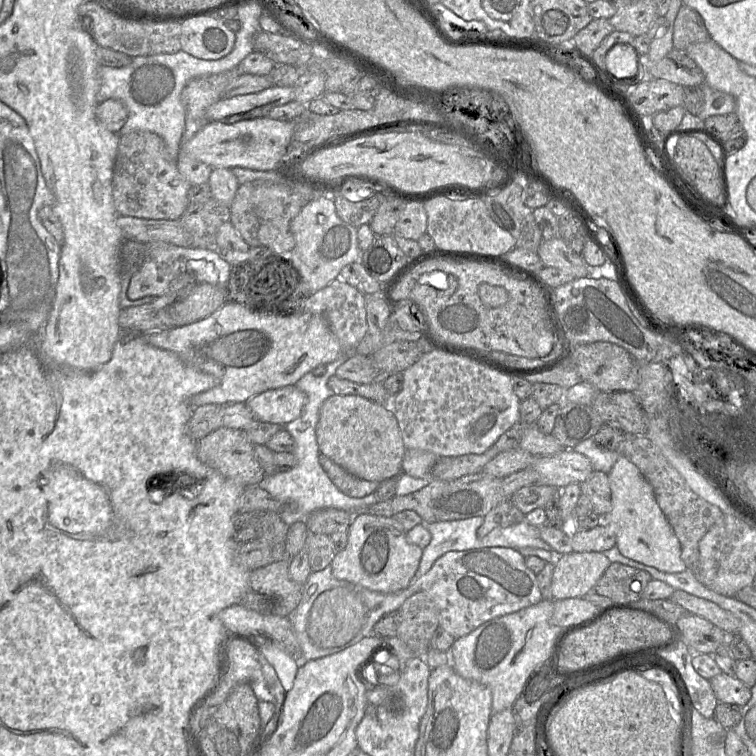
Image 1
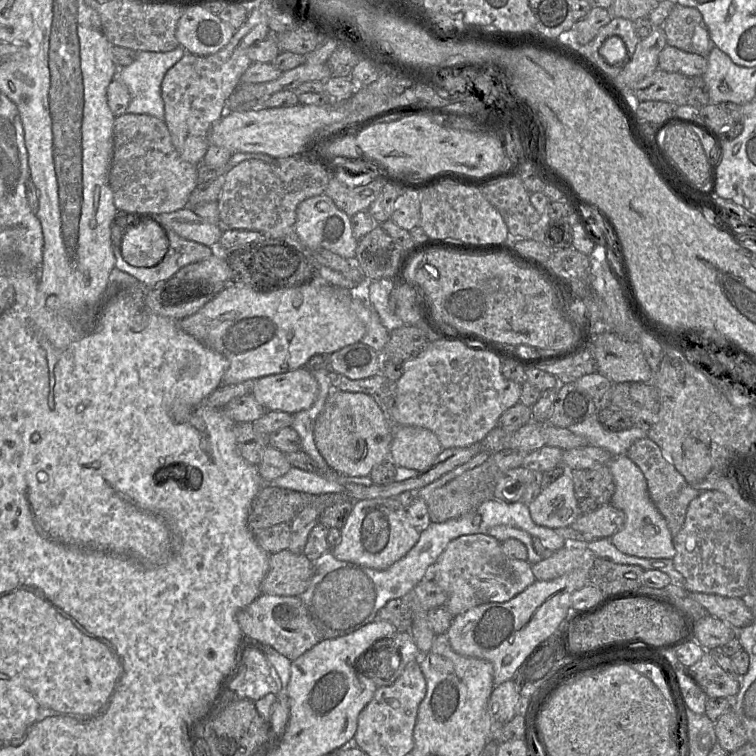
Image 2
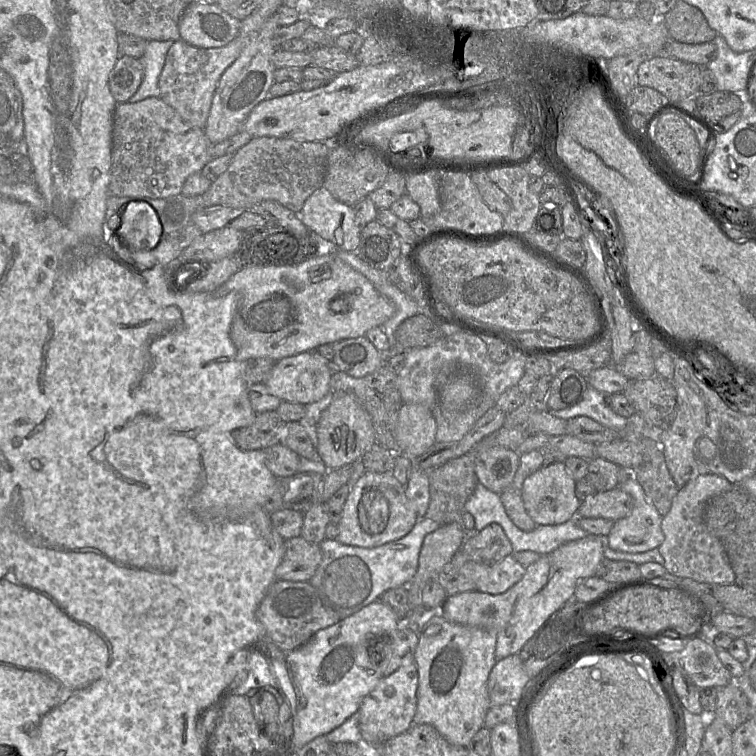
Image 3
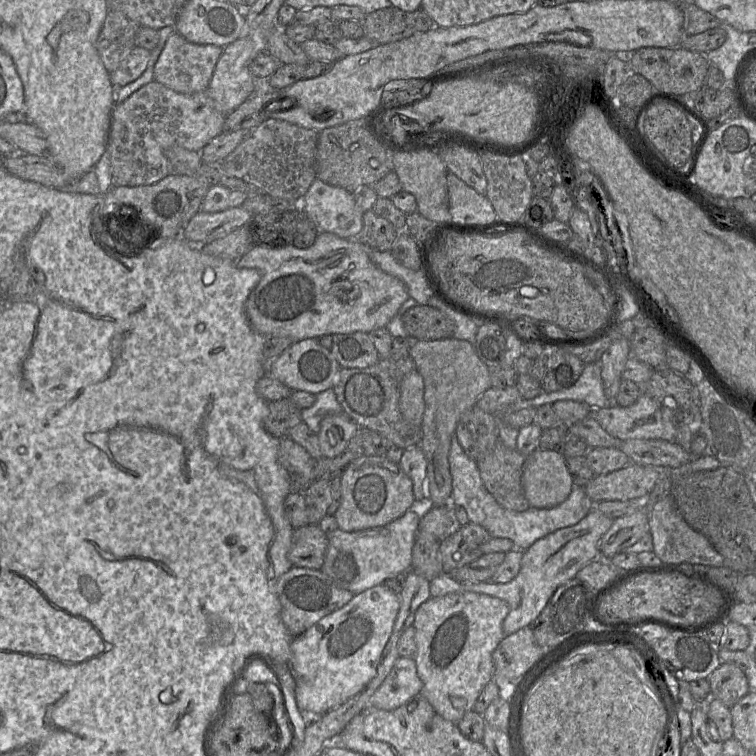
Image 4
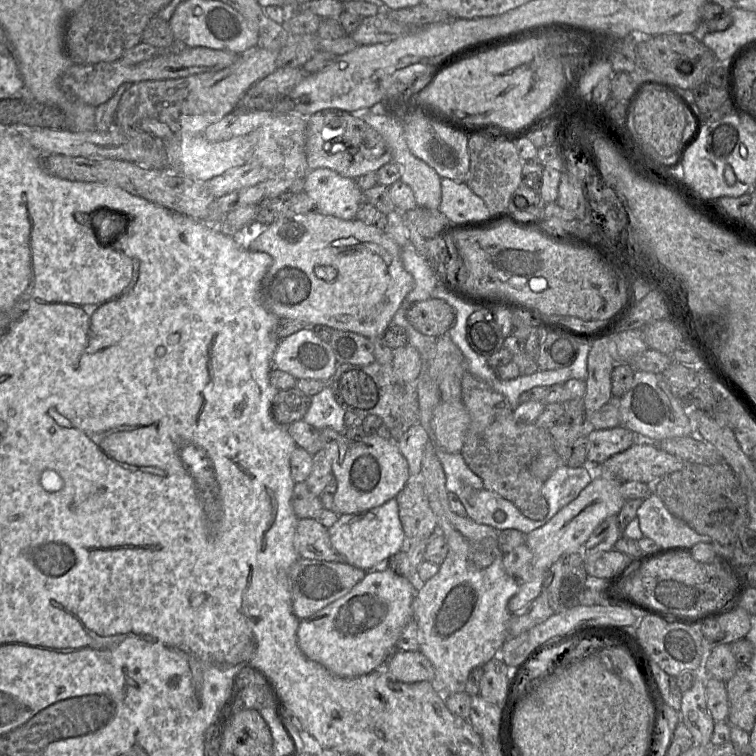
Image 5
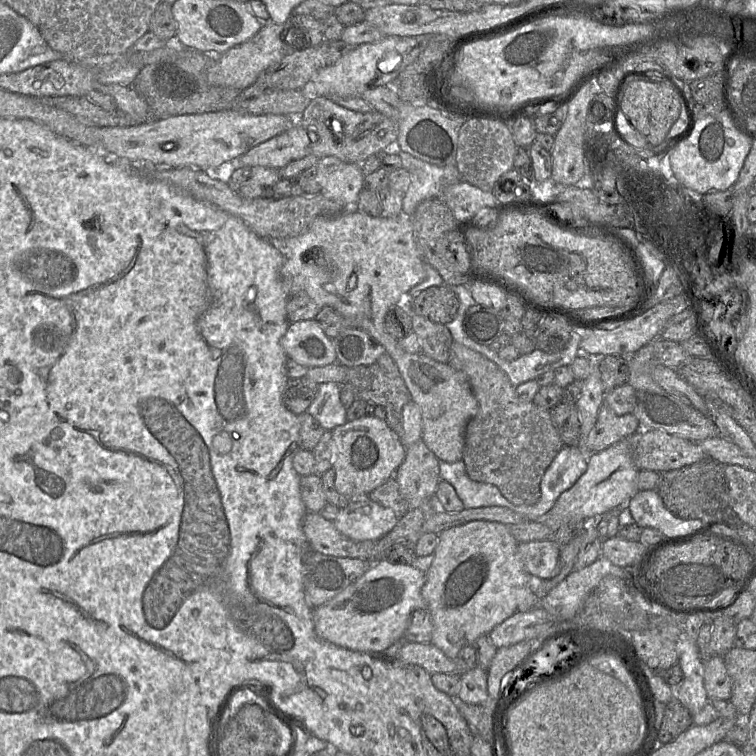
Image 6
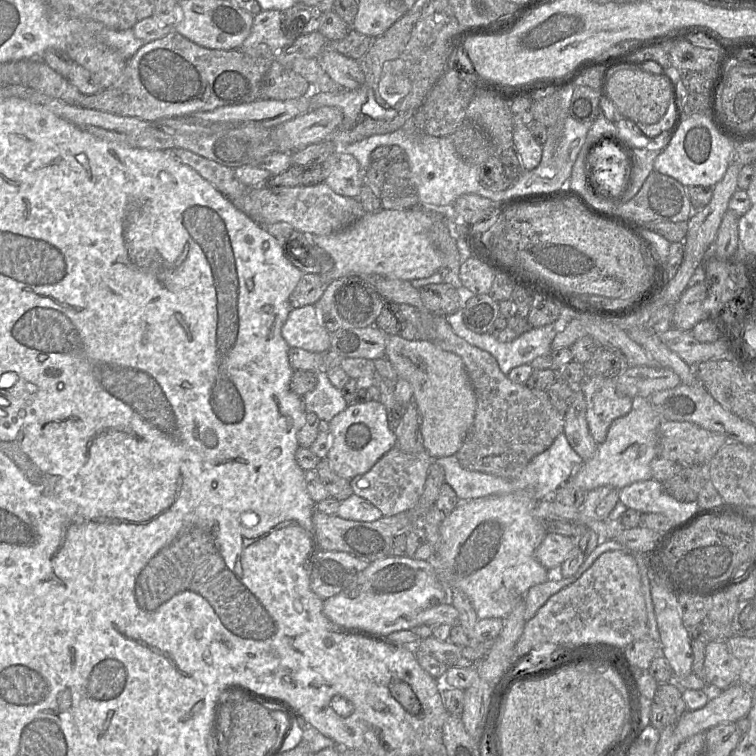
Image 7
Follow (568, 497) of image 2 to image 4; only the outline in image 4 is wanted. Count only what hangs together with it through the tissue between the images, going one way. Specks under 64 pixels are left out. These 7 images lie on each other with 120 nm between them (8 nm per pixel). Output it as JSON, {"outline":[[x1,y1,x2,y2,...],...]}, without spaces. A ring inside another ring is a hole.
{"outline":[[539,447,525,458,522,487,530,507,547,509,561,504,569,497,573,484,562,454]]}

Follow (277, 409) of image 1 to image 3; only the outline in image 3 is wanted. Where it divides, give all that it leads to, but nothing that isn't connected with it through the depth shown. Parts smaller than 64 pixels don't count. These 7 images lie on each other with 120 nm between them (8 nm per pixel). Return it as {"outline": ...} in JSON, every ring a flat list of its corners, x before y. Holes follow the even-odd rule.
{"outline":[[307,351,275,362,265,385,269,392,281,401,308,405,332,392,330,386,331,375,332,368,327,360,317,351]]}

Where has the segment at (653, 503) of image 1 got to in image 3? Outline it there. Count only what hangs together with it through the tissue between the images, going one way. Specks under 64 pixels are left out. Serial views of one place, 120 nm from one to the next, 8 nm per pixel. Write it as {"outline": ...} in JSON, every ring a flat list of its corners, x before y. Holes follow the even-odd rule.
{"outline":[[624,471,619,487,633,498,634,506,627,517,615,521,607,536,609,547,627,553,658,548,664,541,662,516,632,473]]}

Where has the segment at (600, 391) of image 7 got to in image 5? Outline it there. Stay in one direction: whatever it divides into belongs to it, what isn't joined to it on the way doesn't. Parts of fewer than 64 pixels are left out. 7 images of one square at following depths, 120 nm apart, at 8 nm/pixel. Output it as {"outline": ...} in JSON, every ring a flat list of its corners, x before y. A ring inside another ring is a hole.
{"outline":[[622,425,603,430,589,428,587,459,601,464,613,455,623,452,637,441,637,435]]}

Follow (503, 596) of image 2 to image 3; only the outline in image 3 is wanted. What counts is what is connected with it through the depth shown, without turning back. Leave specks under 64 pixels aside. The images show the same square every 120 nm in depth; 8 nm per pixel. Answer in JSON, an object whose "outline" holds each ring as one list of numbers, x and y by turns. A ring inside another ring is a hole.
{"outline":[[462,546,449,567,470,579,475,584,475,590,492,595,505,593,526,573,526,568,511,556,493,564,484,564,471,559]]}

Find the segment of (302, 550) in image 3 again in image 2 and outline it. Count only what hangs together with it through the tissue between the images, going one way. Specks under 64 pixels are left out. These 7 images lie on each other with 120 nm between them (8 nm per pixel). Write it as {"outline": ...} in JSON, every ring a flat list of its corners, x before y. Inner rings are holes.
{"outline":[[289,549,270,556,269,569,261,584,261,594,277,596,301,596,313,576,313,562,304,553,295,554]]}

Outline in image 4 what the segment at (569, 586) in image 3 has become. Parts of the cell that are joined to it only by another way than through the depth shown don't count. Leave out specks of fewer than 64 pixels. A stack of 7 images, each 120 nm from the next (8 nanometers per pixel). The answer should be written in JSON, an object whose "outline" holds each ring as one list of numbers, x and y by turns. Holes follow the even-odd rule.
{"outline":[[594,505,594,508,577,524,558,529,538,539,524,551,521,569,512,581,504,584,491,581,461,584,448,573,442,572,430,582,431,597,469,591,502,599,509,605,509,613,503,623,504,637,513,634,533,624,559,586,575,578,578,572,590,562,601,558,599,557,599,544,613,521]]}

